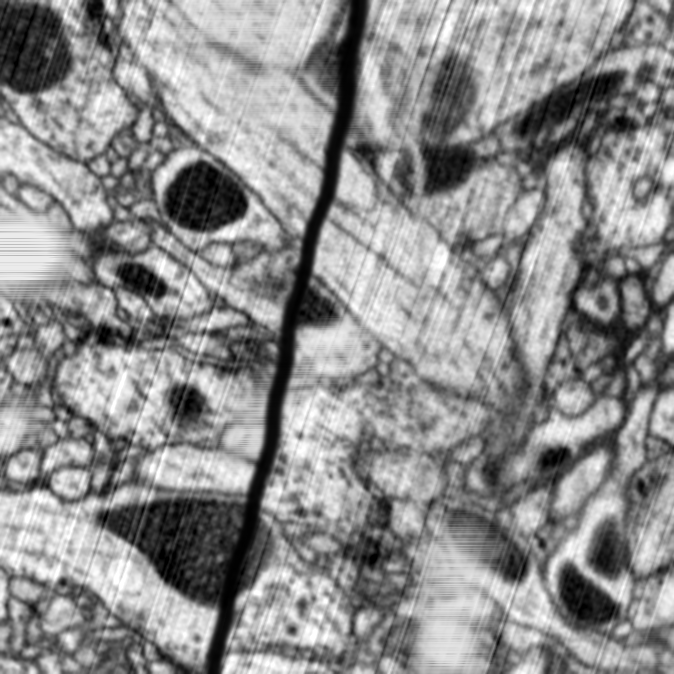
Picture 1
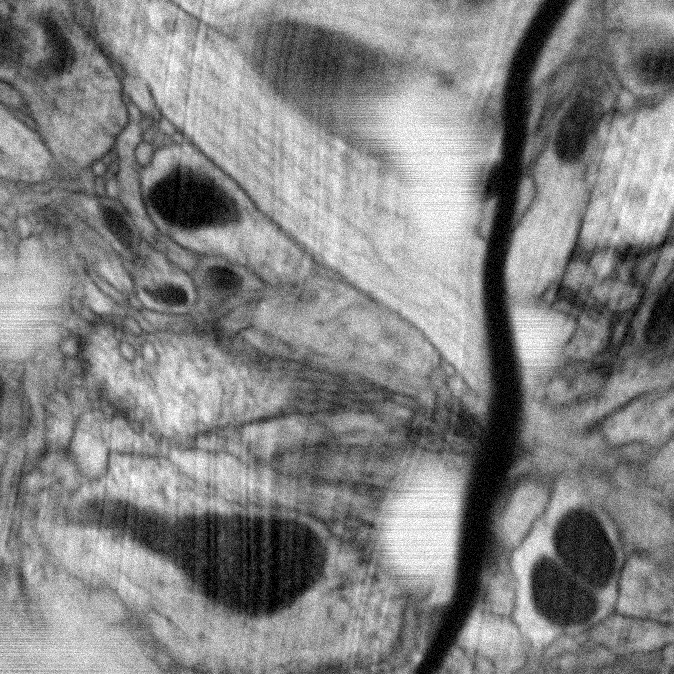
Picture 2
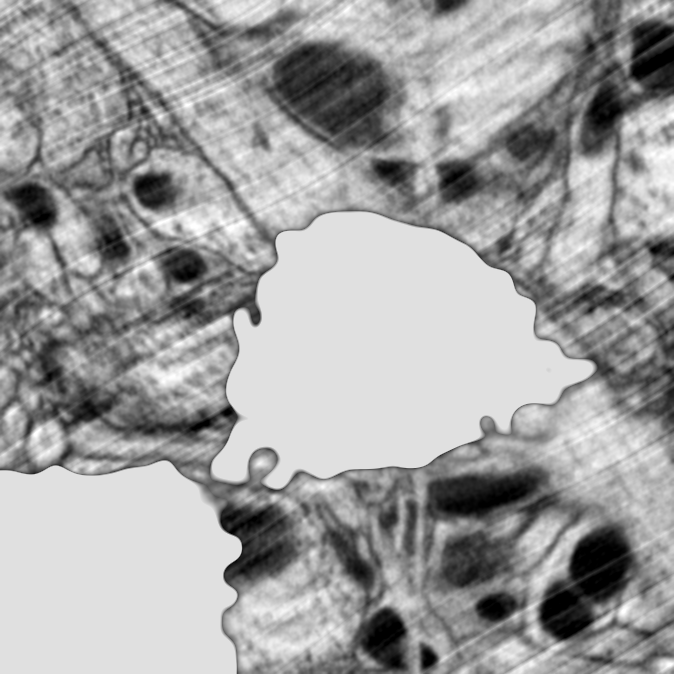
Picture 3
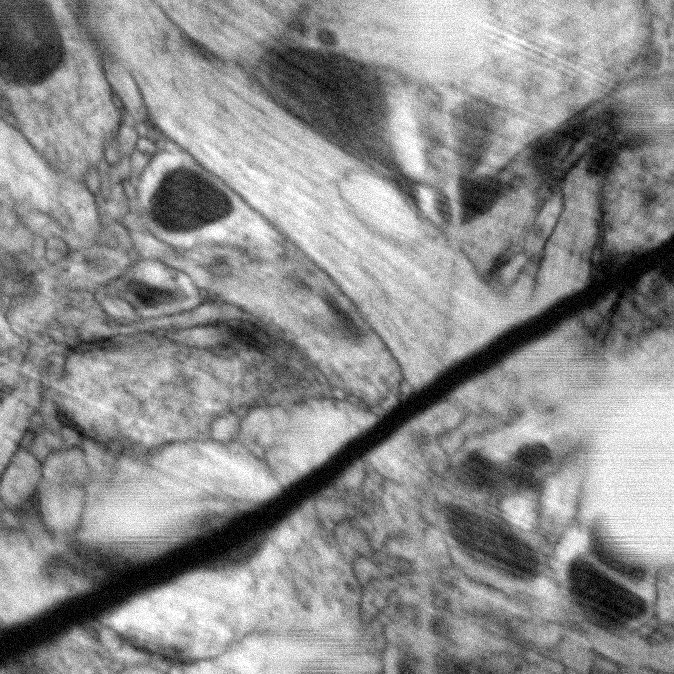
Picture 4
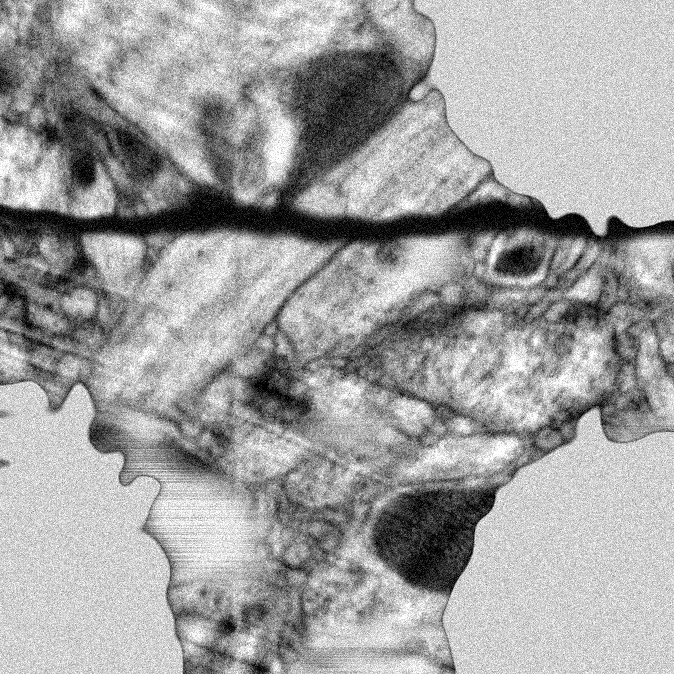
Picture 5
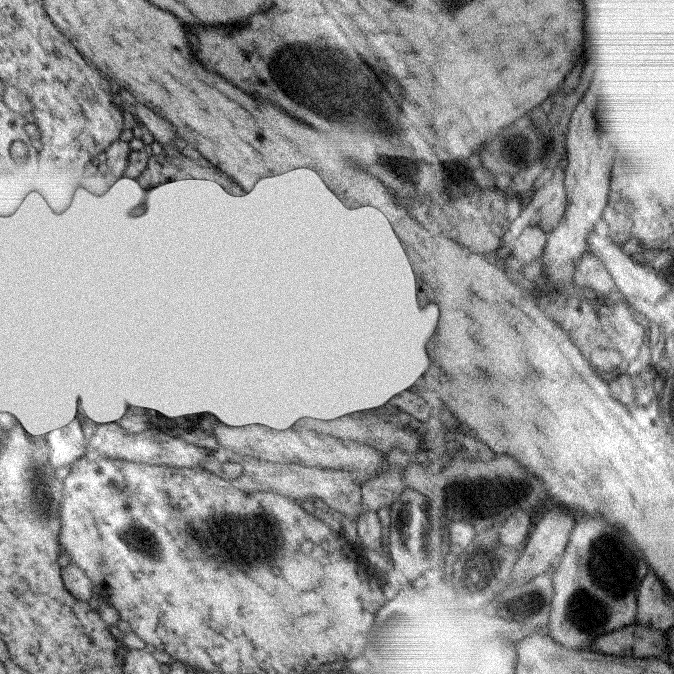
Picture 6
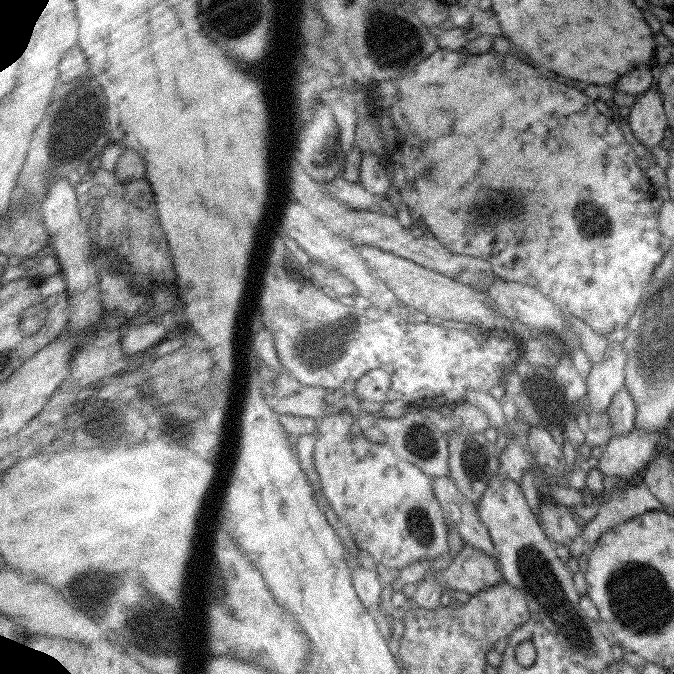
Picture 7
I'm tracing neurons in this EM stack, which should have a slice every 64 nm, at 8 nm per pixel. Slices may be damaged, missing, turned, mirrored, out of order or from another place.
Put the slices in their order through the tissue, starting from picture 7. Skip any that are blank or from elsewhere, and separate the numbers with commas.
7, 6, 3, 2, 5, 4, 1

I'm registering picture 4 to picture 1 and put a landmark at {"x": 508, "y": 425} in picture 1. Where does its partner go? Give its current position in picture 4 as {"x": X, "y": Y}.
{"x": 486, "y": 417}

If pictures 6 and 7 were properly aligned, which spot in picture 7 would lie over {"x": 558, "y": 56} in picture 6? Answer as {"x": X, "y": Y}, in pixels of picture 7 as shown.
{"x": 14, "y": 483}

